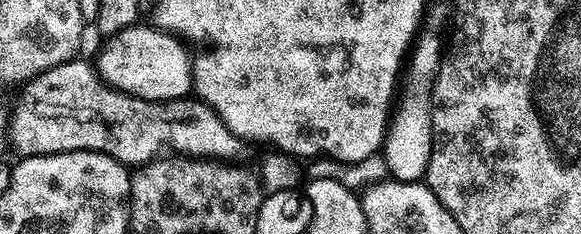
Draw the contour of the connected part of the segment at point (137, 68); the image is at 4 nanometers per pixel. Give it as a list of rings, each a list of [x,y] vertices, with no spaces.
[[[135,25],[109,38],[104,44],[106,45],[101,49],[100,56],[94,59],[94,66],[99,71],[101,79],[111,87],[155,103],[166,99],[183,99],[193,90],[193,56],[191,54],[188,56],[188,51],[184,48],[187,47],[185,40],[173,35],[171,31],[162,31],[155,25],[149,27]]]

